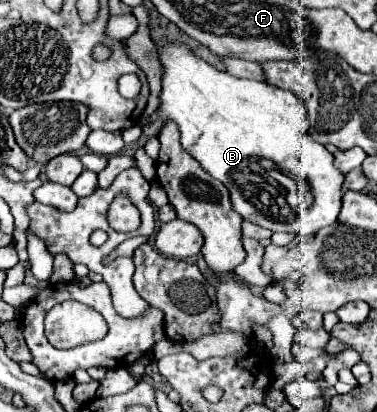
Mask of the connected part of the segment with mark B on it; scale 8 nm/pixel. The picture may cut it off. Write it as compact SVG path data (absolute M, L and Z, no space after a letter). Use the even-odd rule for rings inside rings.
M164 40L164 44L156 48L156 56L162 66L162 90L158 96L160 106L152 114L152 120L170 120L178 126L182 146L202 164L206 172L224 182L230 190L234 210L244 220L272 232L292 232L296 236L316 234L320 228L336 222L342 206L344 174L334 168L334 156L310 138L310 124L296 94L266 82L250 82L230 76L196 56L194 50L182 42ZM270 160L284 172L270 172Z

